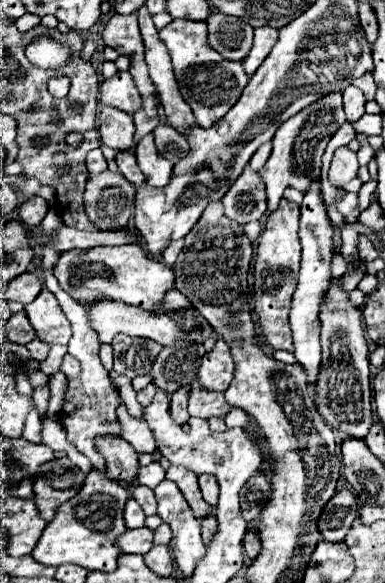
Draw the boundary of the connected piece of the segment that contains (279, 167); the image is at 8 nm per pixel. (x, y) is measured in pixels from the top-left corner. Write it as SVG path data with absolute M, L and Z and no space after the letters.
M327 93L323 95L319 101L315 101L315 105L309 105L307 109L299 111L295 117L287 119L275 133L273 137L273 151L269 161L265 163L265 167L259 171L259 175L265 181L265 189L267 189L267 199L269 199L269 211L277 209L277 203L283 195L283 191L287 187L299 189L303 193L307 193L307 185L311 185L311 181L315 177L321 177L321 157L323 151L329 143L329 139L333 137L333 133L345 123L345 113L343 113L343 105L341 105L341 93Z

